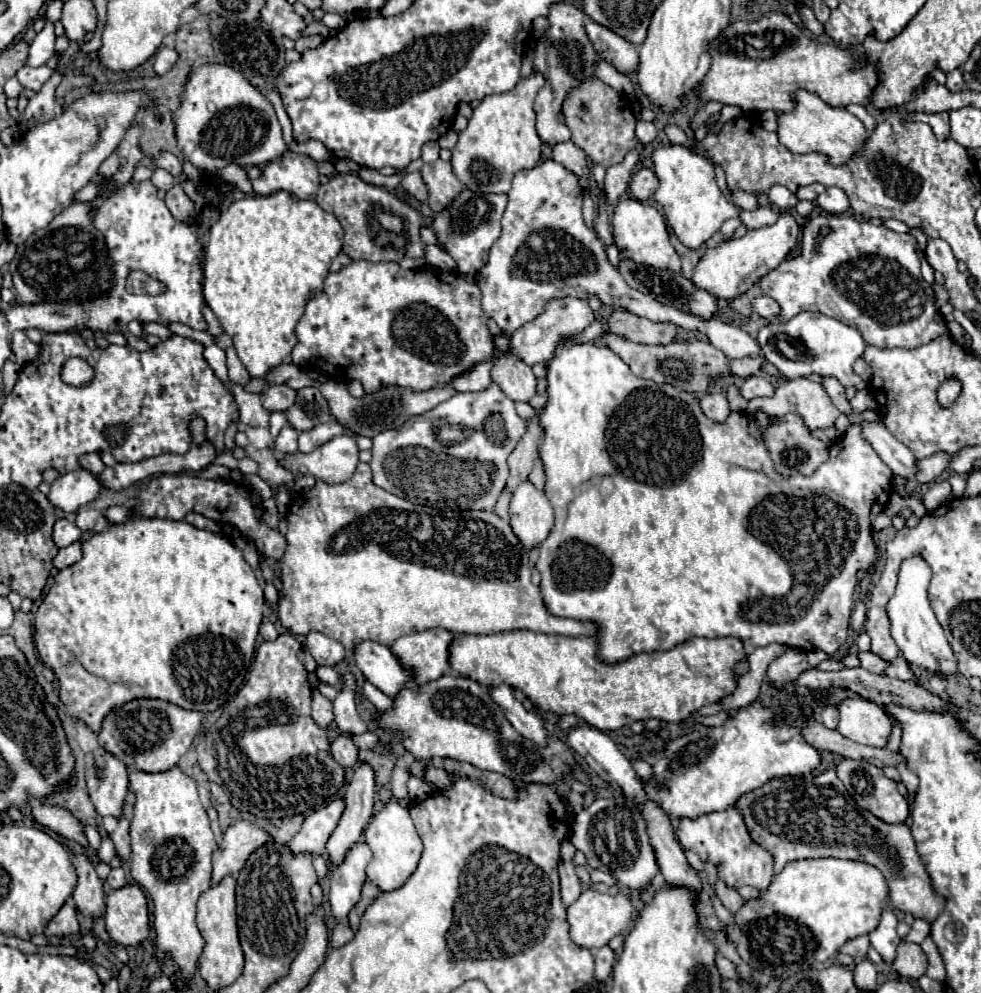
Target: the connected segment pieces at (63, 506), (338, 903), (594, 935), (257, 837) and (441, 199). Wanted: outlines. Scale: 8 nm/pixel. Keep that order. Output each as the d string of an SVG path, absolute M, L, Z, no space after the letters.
M87 469L71 471L57 477L55 483L51 483L49 501L53 507L65 513L75 513L79 507L97 499L99 487L99 479Z
M365 841L355 843L345 855L343 863L333 867L331 871L331 893L329 903L335 919L347 917L347 913L355 907L361 895L361 887L365 883L365 867L371 861L373 853Z
M587 889L581 893L581 897L567 907L567 921L569 921L569 937L575 945L587 947L587 949L599 949L607 945L615 935L625 933L631 925L631 901L627 895L617 893L615 897L597 893L593 889Z
M251 821L229 825L223 841L213 851L213 883L219 883L223 875L237 875L247 857L267 841L271 841L271 835Z
M437 159L435 163L423 165L421 175L423 175L423 181L429 191L427 205L435 213L443 211L443 207L447 207L447 203L451 203L451 199L455 199L455 195L459 195L459 191L463 191L463 183L455 177L449 161Z

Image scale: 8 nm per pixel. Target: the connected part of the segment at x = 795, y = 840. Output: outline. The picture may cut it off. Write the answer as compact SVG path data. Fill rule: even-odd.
M827 769L809 779L775 777L763 787L741 795L735 805L743 811L755 843L767 847L767 851L775 855L775 873L781 873L791 861L811 857L867 861L885 875L891 903L899 911L913 913L913 917L931 923L945 907L945 899L935 893L931 877L917 853L911 829L905 823L889 825L869 811L859 809L835 775L835 769Z

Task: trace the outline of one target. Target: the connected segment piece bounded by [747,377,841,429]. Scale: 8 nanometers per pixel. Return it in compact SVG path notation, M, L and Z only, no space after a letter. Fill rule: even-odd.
M793 379L793 381L783 381L781 387L775 389L775 393L771 397L755 397L749 401L747 405L747 411L763 411L767 415L777 415L777 417L783 417L787 413L797 413L803 417L805 425L809 429L825 429L825 427L831 427L835 423L835 419L841 415L839 409L831 403L829 395L823 391L823 385L821 383L813 383L809 379Z

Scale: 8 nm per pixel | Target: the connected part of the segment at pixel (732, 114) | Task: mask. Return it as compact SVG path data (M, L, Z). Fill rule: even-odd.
M724 105L720 112L721 117L719 121L717 121L714 126L710 127L708 132L715 130L715 132L718 133L719 131L721 131L723 124L725 124L727 121L730 121L731 119L735 119L737 116L739 118L740 116L742 116L742 114L743 112L739 107Z

